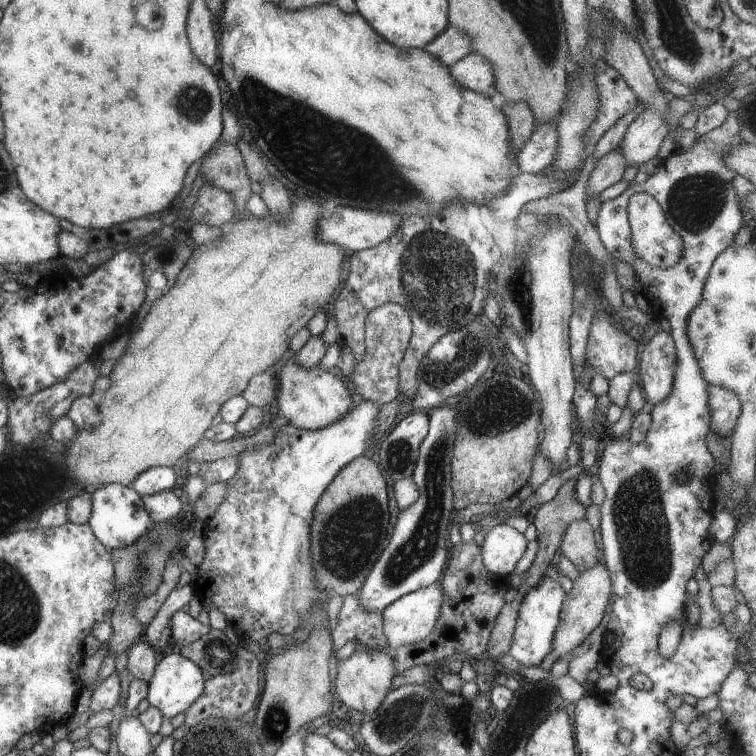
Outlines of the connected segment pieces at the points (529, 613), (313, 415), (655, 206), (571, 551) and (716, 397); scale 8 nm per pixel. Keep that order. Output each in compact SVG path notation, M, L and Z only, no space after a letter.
M541 576L541 580L533 588L529 588L523 600L519 602L508 654L521 666L538 666L543 656L549 652L563 600L565 600L565 592L560 584L554 579Z
M294 354L285 360L281 370L277 372L276 380L275 402L277 402L278 415L283 416L289 424L298 429L314 431L325 428L355 406L355 398L351 395L350 387L338 373L325 372L319 368L319 365L301 368Z
M635 193L627 198L627 220L631 230L631 252L649 266L665 269L673 266L683 252L683 239L668 225L659 203L647 193Z
M587 520L571 522L559 542L559 552L575 567L577 572L585 572L597 564L595 532Z
M707 386L709 426L719 439L729 437L741 412L740 398L729 389Z

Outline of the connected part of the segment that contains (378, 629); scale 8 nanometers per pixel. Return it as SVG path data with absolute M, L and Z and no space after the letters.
M357 593L343 598L337 610L337 624L330 630L330 635L333 654L348 641L375 652L388 652L387 638L383 636L381 610L363 610L359 606Z

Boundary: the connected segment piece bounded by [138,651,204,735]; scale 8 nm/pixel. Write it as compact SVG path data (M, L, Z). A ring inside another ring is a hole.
M177 651L164 654L156 663L153 676L147 683L146 700L150 707L139 714L139 722L150 735L157 733L164 718L170 719L176 714L183 713L199 698L199 694L203 692L203 685L204 678L196 664L183 658Z

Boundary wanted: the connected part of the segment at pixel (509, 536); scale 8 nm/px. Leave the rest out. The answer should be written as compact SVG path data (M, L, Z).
M499 523L493 526L491 530L487 531L483 541L481 542L481 558L485 570L489 571L491 575L509 575L510 572L515 568L517 560L521 558L523 552L525 552L525 547L527 546L526 539L523 533L519 533L514 529L513 525L507 525Z

